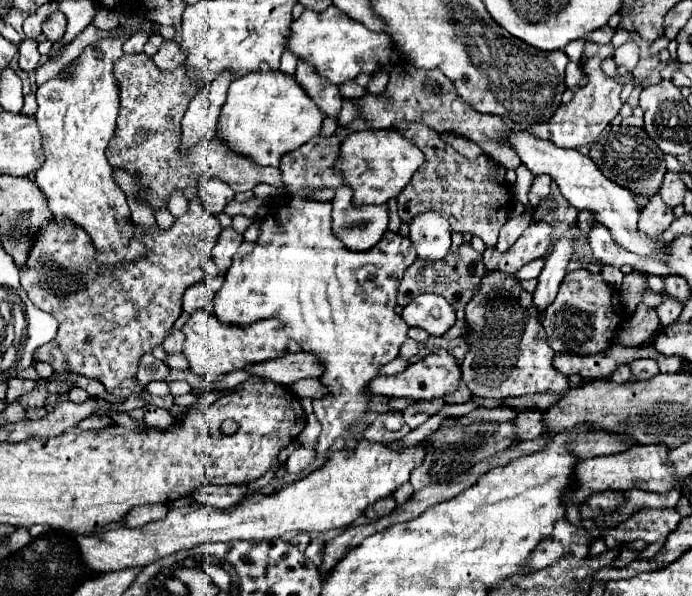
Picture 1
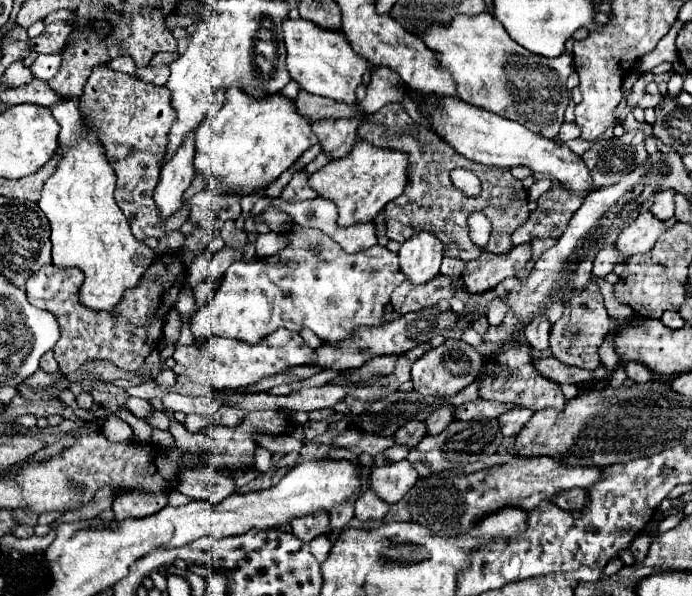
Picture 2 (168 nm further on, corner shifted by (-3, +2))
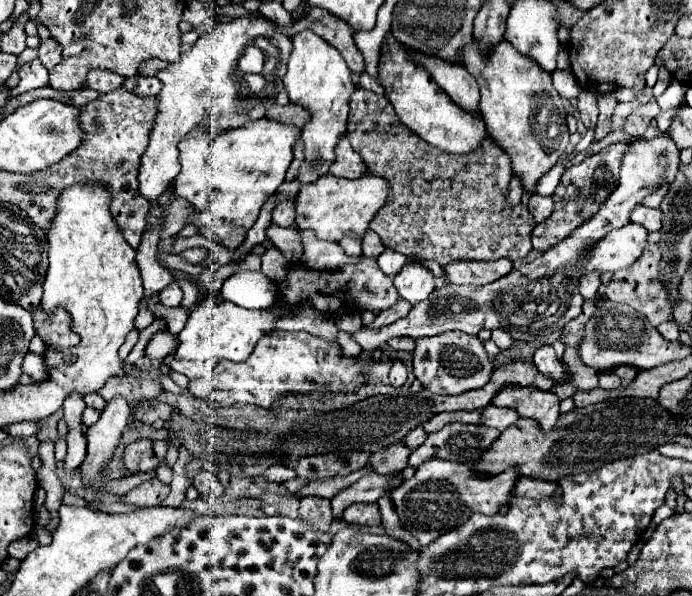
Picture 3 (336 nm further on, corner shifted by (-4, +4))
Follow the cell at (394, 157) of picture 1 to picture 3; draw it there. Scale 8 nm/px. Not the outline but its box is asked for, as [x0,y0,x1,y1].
[296,170,390,242]

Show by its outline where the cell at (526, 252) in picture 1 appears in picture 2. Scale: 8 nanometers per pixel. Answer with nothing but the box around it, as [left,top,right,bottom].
[461,244,531,292]

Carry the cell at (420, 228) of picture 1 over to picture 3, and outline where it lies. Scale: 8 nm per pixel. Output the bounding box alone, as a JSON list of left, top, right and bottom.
[394,258,436,304]

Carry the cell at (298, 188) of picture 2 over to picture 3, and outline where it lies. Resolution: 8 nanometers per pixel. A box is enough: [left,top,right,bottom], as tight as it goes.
[272,200,296,226]

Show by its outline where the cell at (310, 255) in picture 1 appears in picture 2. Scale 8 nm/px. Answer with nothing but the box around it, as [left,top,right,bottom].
[191,224,405,346]

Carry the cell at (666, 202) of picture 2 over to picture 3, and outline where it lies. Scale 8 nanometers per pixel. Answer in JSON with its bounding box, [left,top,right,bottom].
[630,206,664,232]

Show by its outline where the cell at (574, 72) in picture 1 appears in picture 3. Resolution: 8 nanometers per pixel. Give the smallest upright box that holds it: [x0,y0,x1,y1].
[552,70,582,98]

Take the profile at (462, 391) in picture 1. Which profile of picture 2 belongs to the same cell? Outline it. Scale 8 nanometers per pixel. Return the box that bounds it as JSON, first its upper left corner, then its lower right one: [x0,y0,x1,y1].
[425,410,453,436]

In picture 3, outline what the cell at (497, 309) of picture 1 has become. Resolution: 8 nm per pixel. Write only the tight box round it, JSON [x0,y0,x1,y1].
[492,386,560,430]

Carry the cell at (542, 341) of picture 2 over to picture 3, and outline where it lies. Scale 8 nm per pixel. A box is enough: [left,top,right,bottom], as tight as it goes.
[532,344,566,384]

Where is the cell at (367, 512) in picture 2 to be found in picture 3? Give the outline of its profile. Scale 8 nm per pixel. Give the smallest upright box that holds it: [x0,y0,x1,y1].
[342,502,382,526]

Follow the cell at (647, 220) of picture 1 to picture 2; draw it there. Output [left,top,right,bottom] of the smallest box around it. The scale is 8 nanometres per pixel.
[615,210,665,260]

